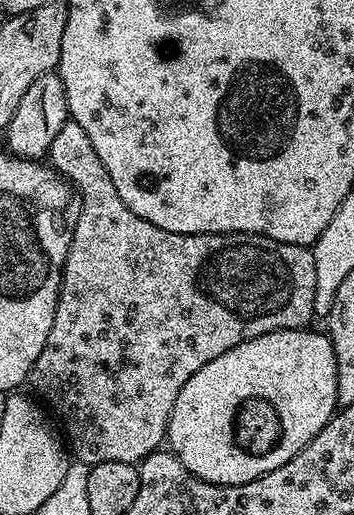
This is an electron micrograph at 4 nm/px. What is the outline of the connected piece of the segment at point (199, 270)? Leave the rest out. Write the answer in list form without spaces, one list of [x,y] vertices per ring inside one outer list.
[[[68,122],[63,125],[49,148],[47,160],[73,185],[81,202],[81,213],[73,231],[67,262],[61,275],[61,289],[55,306],[55,322],[51,322],[51,334],[47,334],[43,354],[35,358],[35,366],[29,372],[27,384],[38,392],[36,395],[44,401],[47,408],[49,403],[48,411],[54,417],[57,415],[61,419],[61,424],[69,435],[68,447],[80,463],[90,466],[99,462],[137,464],[166,443],[175,398],[179,398],[179,390],[183,390],[187,378],[191,378],[195,370],[207,366],[211,358],[219,358],[219,354],[227,354],[227,350],[239,346],[239,342],[247,342],[251,338],[259,338],[263,334],[277,332],[281,328],[304,328],[310,323],[309,319],[314,319],[315,258],[309,248],[275,242],[266,236],[256,236],[246,232],[179,234],[168,232],[139,218],[129,209],[127,202],[119,198],[119,190],[115,190],[115,182],[111,182],[111,174],[107,174],[103,162],[99,162],[99,154],[95,154],[95,146],[91,146],[91,138],[87,138],[87,130],[83,130],[83,126],[78,124]]]

